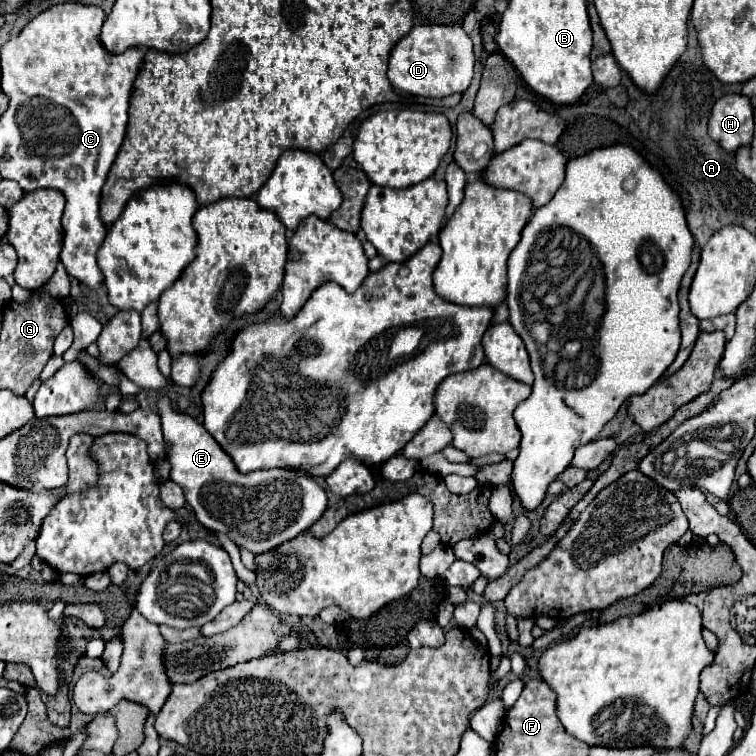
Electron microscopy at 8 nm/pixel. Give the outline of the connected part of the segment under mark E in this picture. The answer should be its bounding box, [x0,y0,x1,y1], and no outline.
[158,397,326,555]

